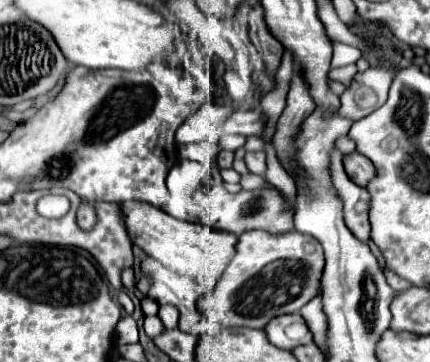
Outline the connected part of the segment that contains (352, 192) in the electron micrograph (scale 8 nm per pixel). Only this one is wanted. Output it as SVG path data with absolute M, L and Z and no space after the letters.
M333 151L331 159L331 177L333 177L333 187L337 189L339 197L343 199L343 213L345 213L345 223L359 237L361 241L369 239L369 193L363 187L353 185L349 177L343 171L341 163L341 153Z

